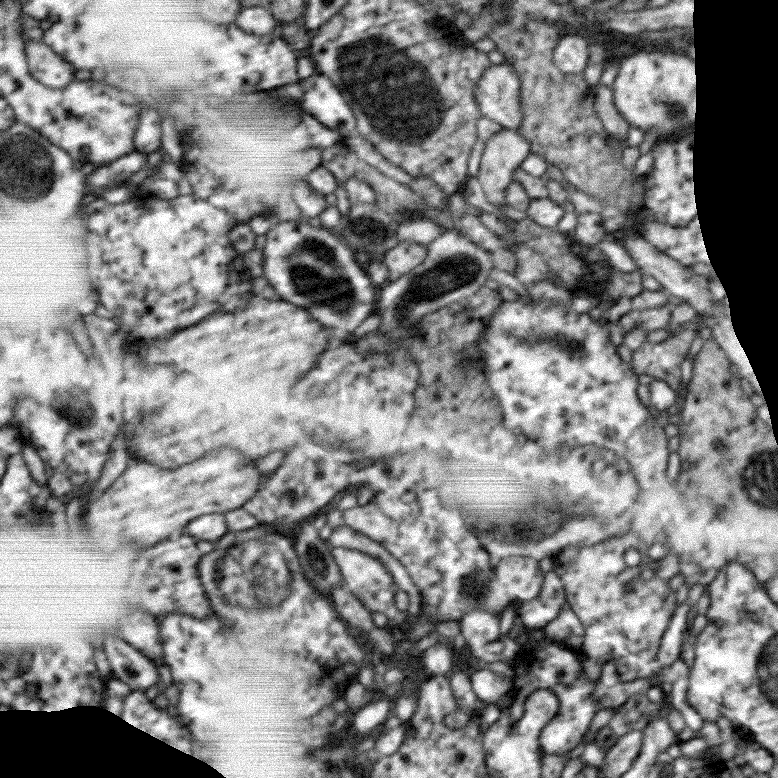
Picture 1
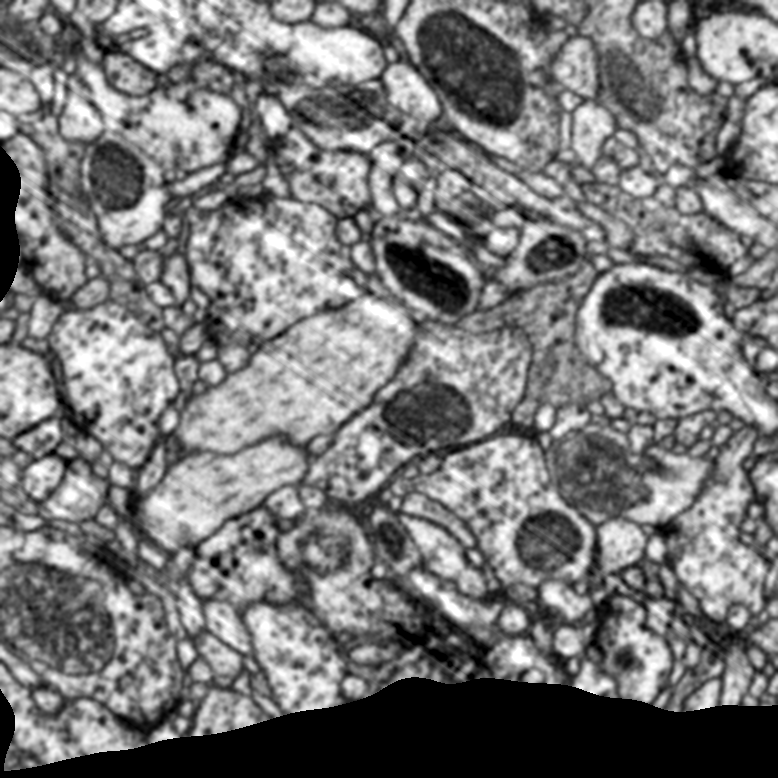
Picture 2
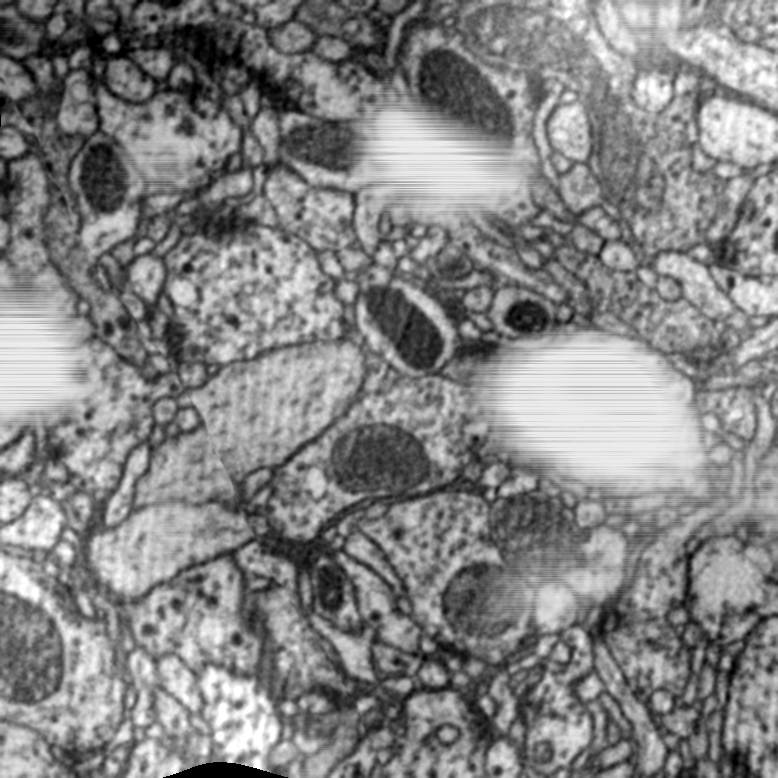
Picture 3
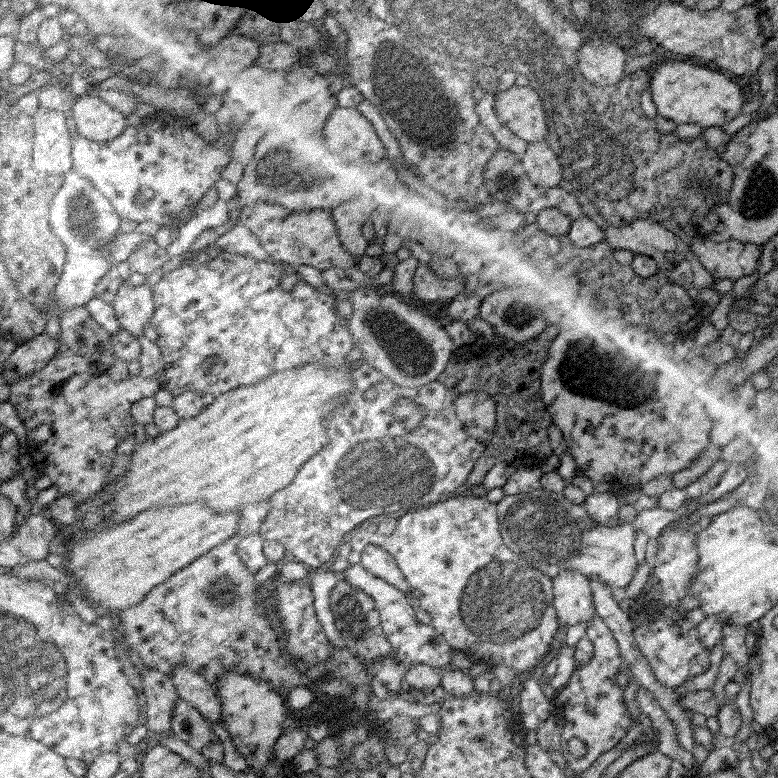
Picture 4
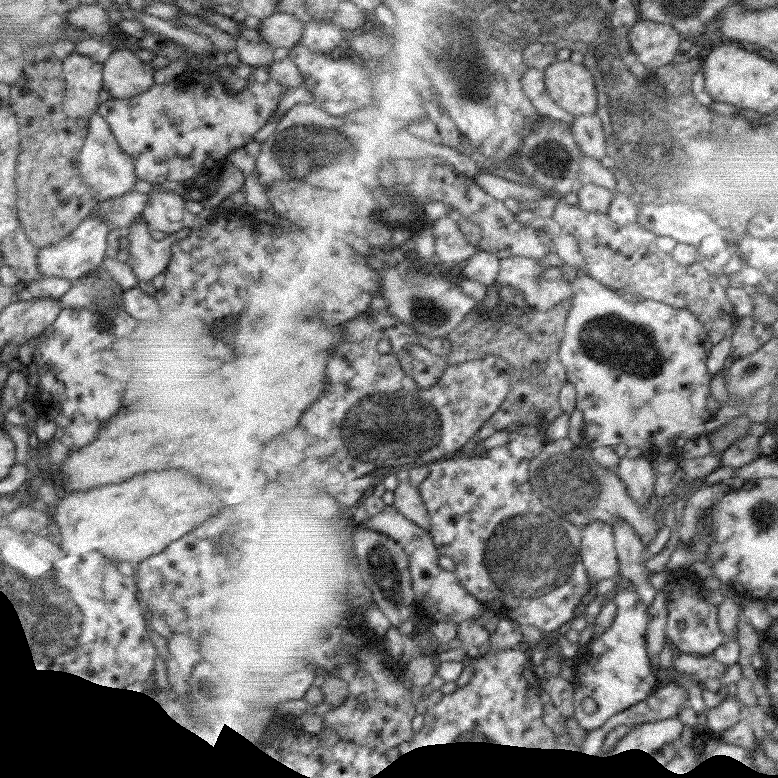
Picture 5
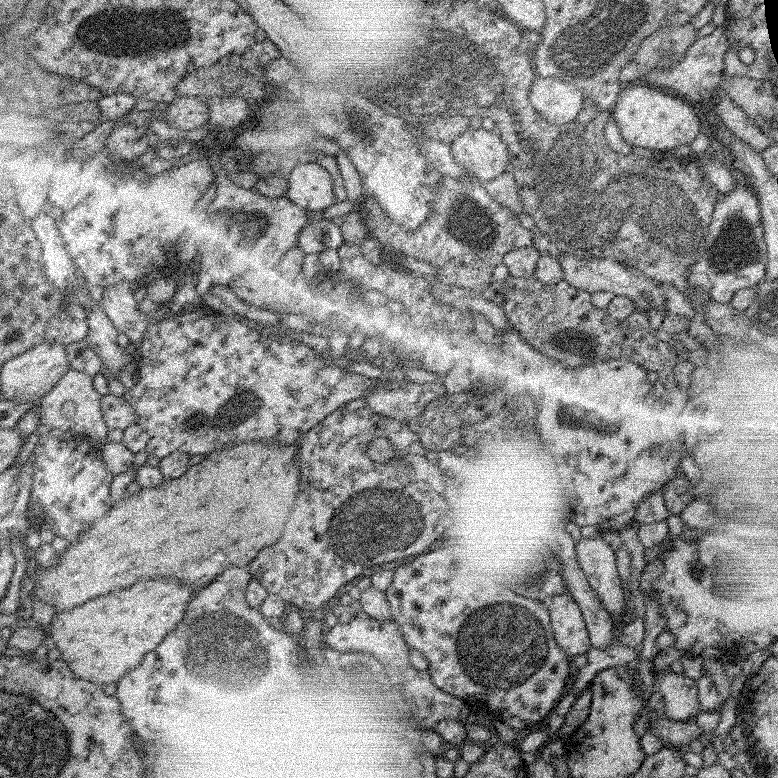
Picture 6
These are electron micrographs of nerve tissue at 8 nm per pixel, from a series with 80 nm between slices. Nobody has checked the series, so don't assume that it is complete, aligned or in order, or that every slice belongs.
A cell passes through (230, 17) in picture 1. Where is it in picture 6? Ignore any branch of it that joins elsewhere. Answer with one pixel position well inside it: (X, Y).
(187, 113)

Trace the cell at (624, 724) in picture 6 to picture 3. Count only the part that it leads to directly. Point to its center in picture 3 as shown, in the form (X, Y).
(551, 711)

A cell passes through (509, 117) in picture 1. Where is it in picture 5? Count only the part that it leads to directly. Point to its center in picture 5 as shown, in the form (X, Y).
(570, 85)

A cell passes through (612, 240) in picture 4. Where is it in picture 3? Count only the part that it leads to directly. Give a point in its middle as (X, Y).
(699, 289)

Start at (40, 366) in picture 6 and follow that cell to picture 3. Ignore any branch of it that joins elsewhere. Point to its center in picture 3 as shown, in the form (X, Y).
(112, 192)

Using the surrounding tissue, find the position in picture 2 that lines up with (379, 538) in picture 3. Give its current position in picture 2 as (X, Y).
(438, 492)

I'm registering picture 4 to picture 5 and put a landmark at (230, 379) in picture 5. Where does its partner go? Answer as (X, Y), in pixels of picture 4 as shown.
(220, 413)

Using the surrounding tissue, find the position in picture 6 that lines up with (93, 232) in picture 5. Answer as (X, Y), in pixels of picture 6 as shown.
(57, 344)

